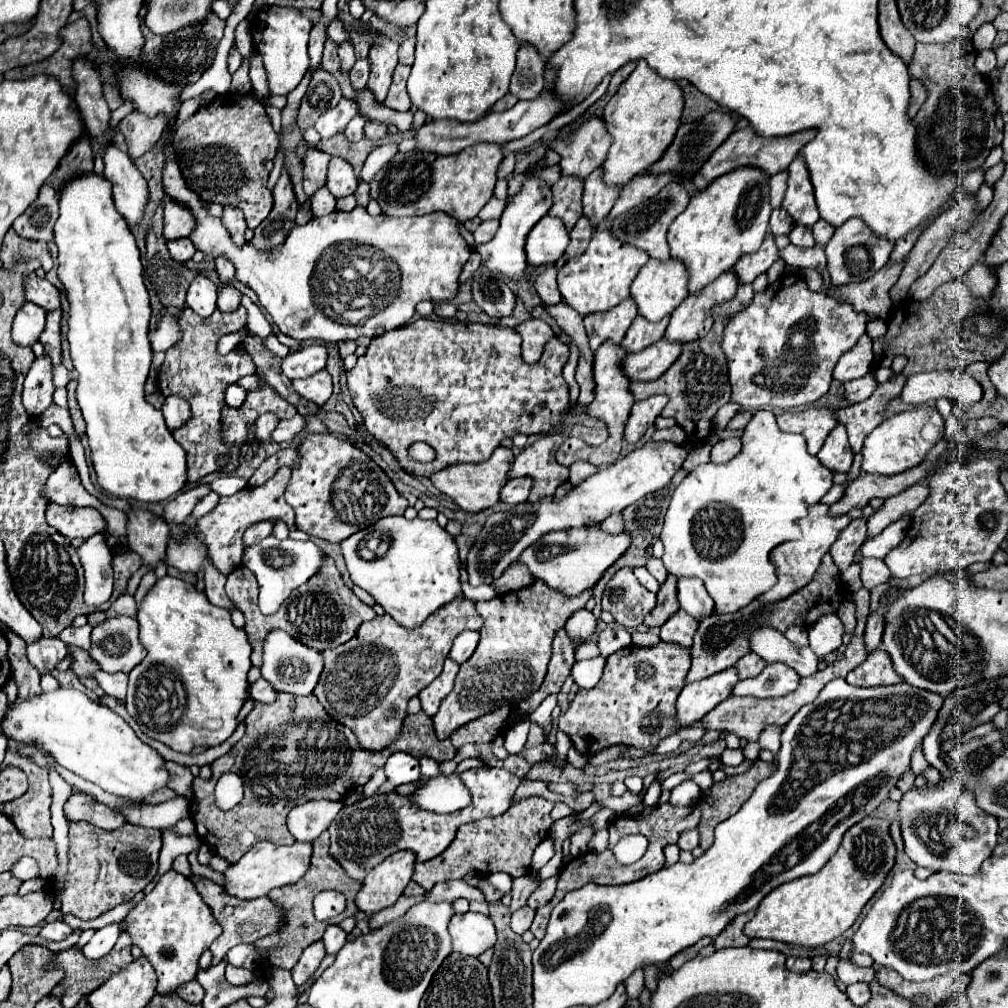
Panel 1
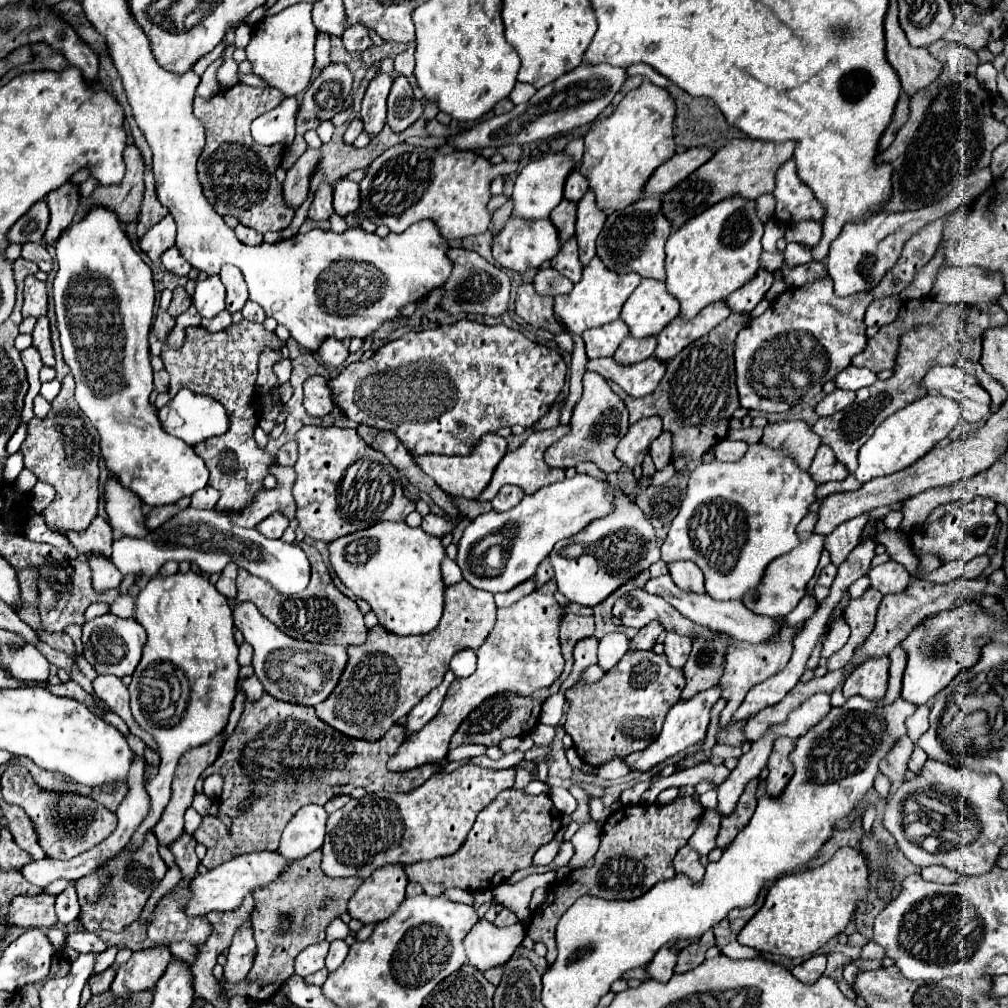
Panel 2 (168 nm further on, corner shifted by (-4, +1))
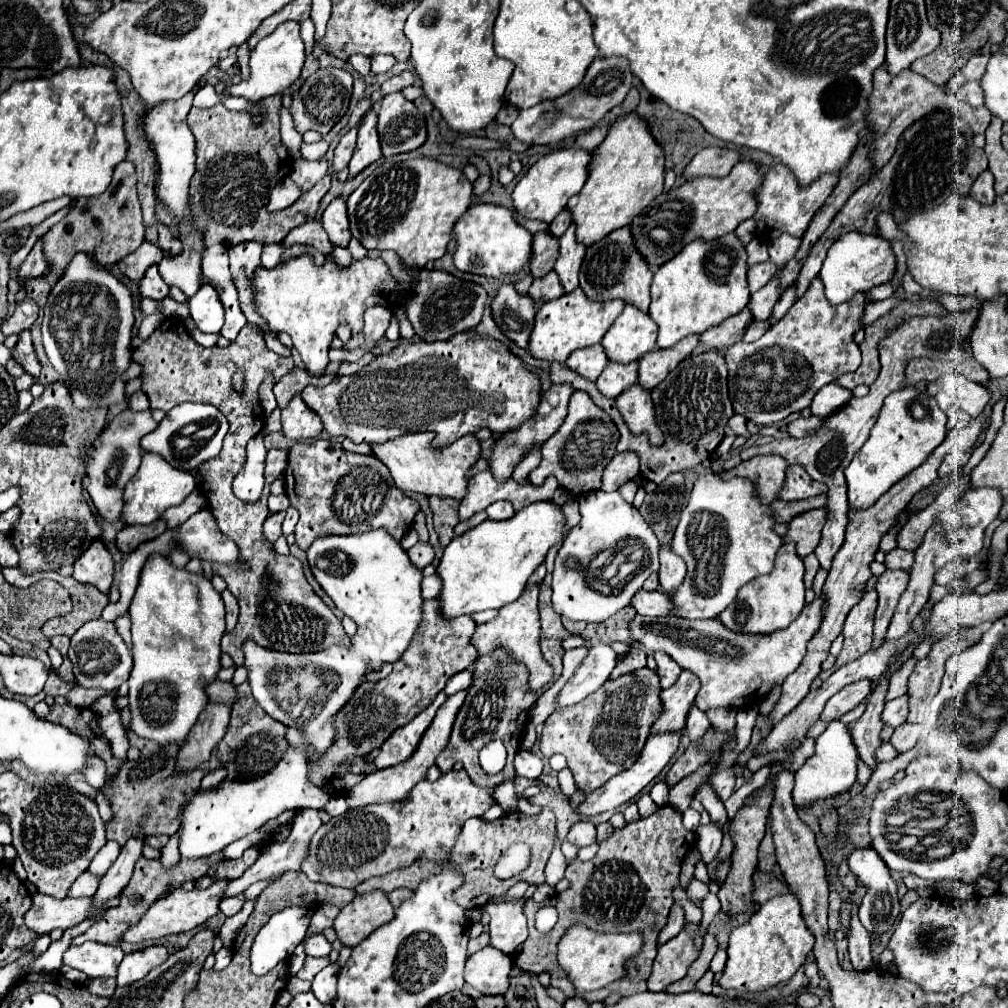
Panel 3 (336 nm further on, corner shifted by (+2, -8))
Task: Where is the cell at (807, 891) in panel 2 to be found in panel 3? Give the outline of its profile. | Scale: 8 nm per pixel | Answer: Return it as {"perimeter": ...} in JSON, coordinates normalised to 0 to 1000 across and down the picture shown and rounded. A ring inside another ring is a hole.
{"perimeter":[[[784,886],[766,890],[750,902],[750,906],[738,918],[732,918],[724,926],[722,953],[712,977],[716,981],[728,981],[734,985],[756,985],[776,973],[782,973],[792,959],[798,957],[800,947],[808,939],[808,928],[804,928],[794,908],[794,896]]]}

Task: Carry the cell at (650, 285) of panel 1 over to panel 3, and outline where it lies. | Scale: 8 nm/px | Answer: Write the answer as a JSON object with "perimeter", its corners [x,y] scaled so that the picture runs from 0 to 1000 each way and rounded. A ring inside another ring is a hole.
{"perimeter":[[[619,305],[615,314],[595,338],[603,358],[625,360],[633,358],[651,342],[651,320],[643,313],[635,313],[631,305]]]}

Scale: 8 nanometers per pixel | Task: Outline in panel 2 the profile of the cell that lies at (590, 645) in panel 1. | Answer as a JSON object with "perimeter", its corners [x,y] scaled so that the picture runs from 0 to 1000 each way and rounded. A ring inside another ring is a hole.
{"perimeter":[[[589,631],[573,637],[573,641],[569,643],[569,665],[567,669],[562,673],[560,681],[567,681],[573,673],[573,669],[581,663],[581,661],[587,661],[587,659],[593,659],[593,653],[591,653],[591,641],[593,641],[593,635]]]}

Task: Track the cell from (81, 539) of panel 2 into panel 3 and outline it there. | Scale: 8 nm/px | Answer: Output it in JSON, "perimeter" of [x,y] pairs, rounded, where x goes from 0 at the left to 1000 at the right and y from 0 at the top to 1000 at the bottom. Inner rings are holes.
{"perimeter":[[[101,537],[91,539],[91,543],[83,547],[83,553],[79,553],[73,559],[73,574],[77,578],[93,580],[103,590],[107,590],[107,584],[111,580],[111,568],[113,568],[113,559]]]}

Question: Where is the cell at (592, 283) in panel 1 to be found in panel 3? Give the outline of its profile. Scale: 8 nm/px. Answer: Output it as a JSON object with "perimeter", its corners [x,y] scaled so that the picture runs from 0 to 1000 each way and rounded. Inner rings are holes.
{"perimeter":[[[575,287],[567,289],[567,293],[558,293],[548,301],[540,301],[540,305],[536,305],[532,311],[532,322],[524,336],[524,350],[532,356],[542,356],[546,360],[560,360],[567,348],[595,340],[599,330],[617,311],[617,307],[619,301],[615,301],[615,297],[603,301],[583,301]]]}

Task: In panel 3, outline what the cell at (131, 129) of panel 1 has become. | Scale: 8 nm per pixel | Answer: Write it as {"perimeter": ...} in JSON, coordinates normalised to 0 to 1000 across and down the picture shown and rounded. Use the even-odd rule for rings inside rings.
{"perimeter":[[[121,160],[109,186],[91,197],[77,197],[75,205],[56,221],[44,235],[44,255],[50,269],[60,277],[75,251],[87,251],[95,261],[109,267],[115,259],[129,253],[143,239],[143,219],[139,211],[139,199],[135,193],[135,170],[129,160]]]}

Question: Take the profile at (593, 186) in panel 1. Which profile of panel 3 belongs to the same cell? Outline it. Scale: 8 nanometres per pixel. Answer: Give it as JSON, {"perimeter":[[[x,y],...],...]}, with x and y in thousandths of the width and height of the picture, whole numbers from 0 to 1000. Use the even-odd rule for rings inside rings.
{"perimeter":[[[565,223],[563,229],[556,235],[556,253],[550,263],[550,269],[554,271],[556,281],[560,285],[560,291],[567,291],[573,285],[573,269],[575,269],[575,261],[581,249],[577,241],[571,241],[569,229],[571,227]]]}

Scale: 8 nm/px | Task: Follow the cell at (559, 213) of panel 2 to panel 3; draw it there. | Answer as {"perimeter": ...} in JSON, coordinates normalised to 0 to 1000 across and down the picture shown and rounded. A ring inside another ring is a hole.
{"perimeter":[[[536,229],[528,237],[528,255],[526,255],[526,271],[528,275],[540,275],[548,269],[554,249],[554,237],[548,237],[542,229]]]}

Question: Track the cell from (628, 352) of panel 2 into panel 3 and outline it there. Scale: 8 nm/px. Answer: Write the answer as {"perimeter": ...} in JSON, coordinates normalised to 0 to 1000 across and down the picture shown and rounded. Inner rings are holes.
{"perimeter":[[[603,360],[591,378],[593,388],[603,396],[611,396],[617,388],[631,382],[631,364],[633,360],[623,360],[623,362]]]}

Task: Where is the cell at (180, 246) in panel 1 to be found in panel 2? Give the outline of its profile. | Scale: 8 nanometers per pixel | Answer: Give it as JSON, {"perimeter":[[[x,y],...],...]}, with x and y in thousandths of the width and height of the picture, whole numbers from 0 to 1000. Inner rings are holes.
{"perimeter":[[[171,244],[169,248],[165,248],[165,250],[161,252],[161,262],[163,262],[165,268],[169,268],[169,270],[173,270],[173,272],[177,272],[177,274],[187,272],[188,266],[190,266],[188,260],[181,254],[181,250],[179,250],[175,244]]]}

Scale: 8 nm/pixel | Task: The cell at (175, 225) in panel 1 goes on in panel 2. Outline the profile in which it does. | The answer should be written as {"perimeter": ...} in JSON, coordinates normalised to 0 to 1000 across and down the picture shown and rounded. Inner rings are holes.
{"perimeter":[[[165,212],[155,224],[147,228],[147,232],[139,240],[139,246],[149,254],[153,262],[159,262],[159,254],[173,242],[175,242],[175,220],[171,212]]]}

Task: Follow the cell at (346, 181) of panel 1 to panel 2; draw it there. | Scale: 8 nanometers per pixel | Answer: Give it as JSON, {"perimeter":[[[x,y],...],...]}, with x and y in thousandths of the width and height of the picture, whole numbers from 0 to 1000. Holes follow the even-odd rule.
{"perimeter":[[[337,177],[331,187],[331,210],[335,210],[337,214],[343,214],[343,212],[351,210],[355,204],[357,204],[355,181]]]}

